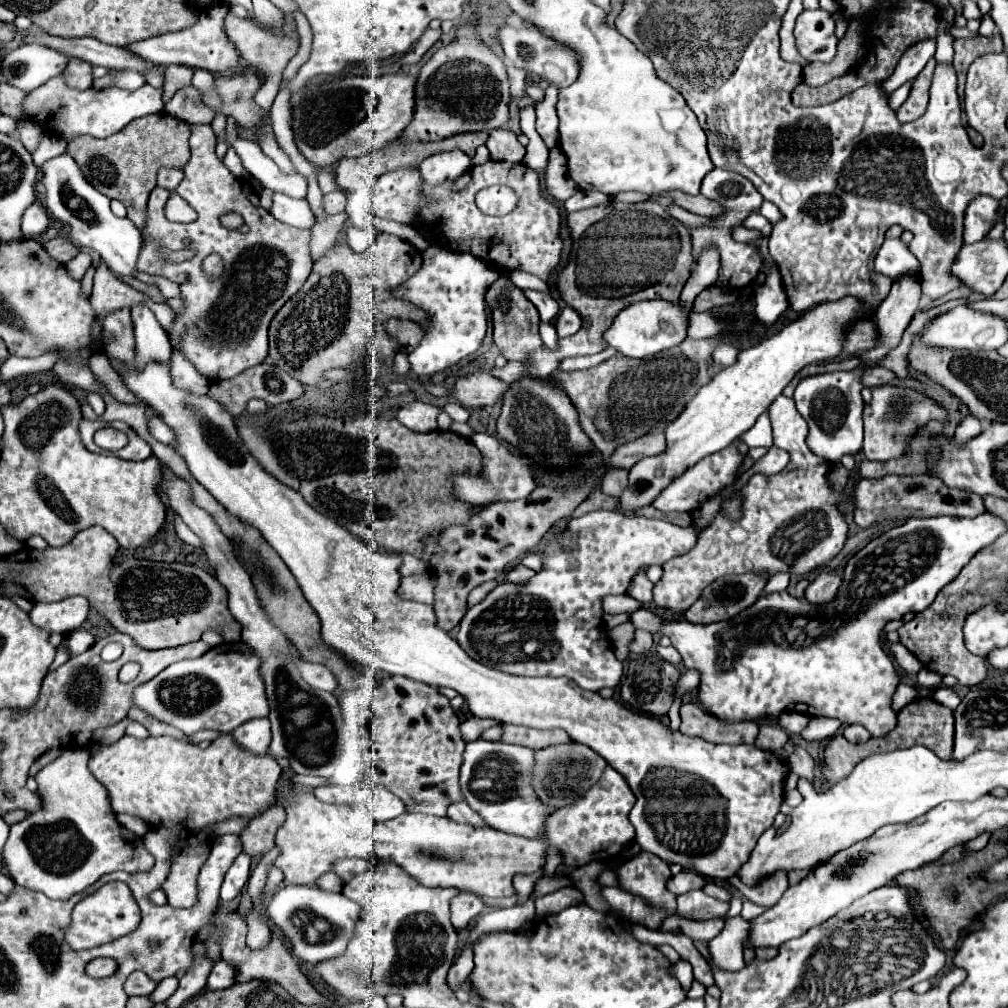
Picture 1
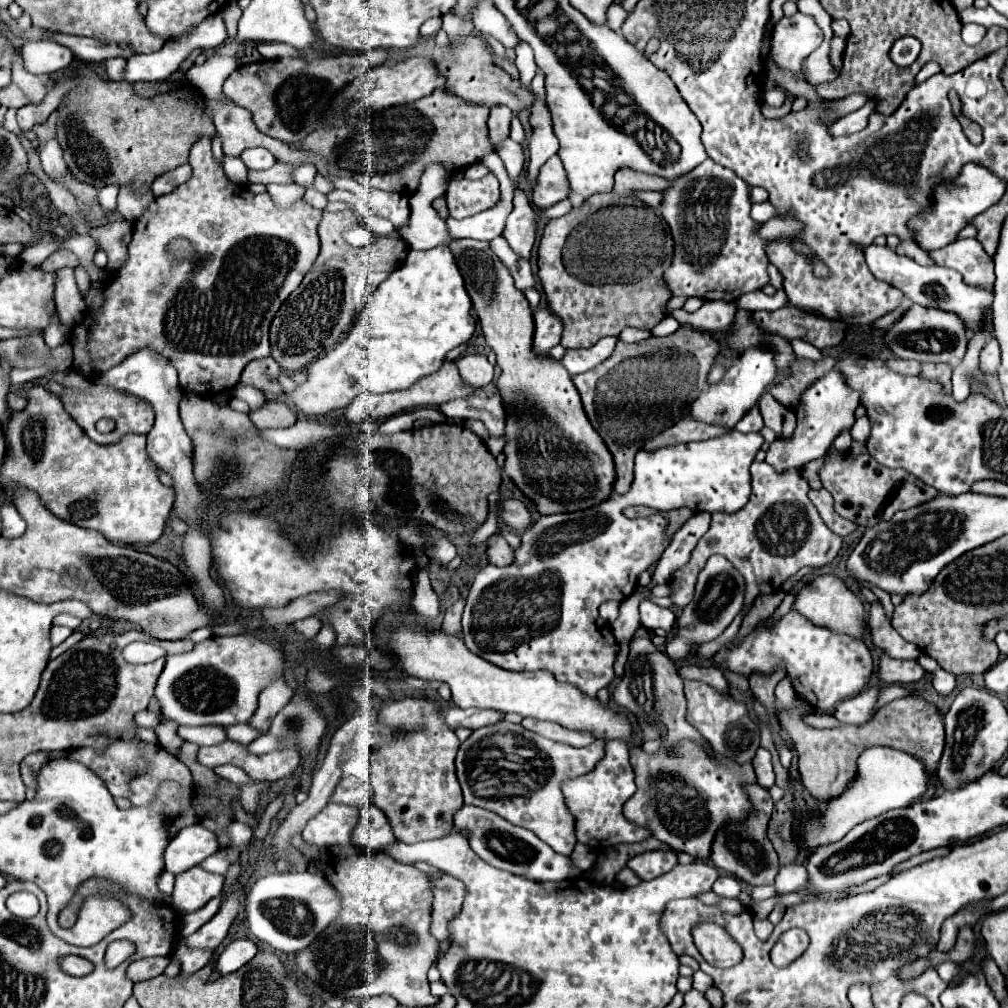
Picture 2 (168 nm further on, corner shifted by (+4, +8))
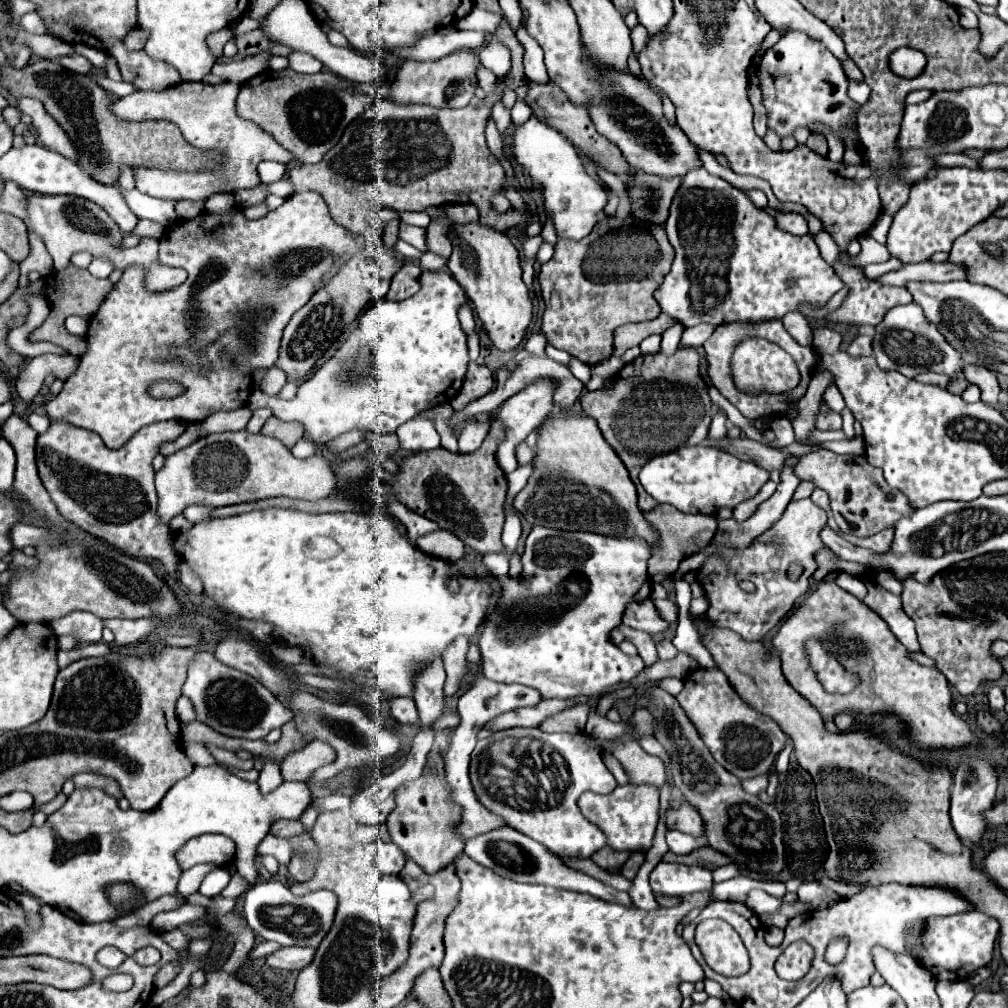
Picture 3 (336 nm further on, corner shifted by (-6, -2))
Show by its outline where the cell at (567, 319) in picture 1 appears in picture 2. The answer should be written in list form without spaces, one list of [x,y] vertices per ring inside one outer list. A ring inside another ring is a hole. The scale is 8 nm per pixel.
[[[548,308],[534,312],[534,354],[538,358],[550,356],[550,348],[560,344],[562,322]]]

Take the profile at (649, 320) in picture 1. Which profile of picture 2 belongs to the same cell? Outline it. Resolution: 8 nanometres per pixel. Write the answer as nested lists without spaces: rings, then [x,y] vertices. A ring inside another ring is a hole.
[[[626,328],[620,332],[620,340],[622,342],[640,342],[650,338],[650,330],[642,330],[642,328]]]

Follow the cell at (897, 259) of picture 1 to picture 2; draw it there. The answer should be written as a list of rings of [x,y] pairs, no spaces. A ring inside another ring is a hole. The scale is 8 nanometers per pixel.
[[[870,244],[862,252],[864,252],[864,258],[866,258],[866,264],[868,264],[870,272],[876,278],[896,286],[898,290],[904,292],[904,296],[908,296],[916,304],[922,304],[922,306],[928,306],[928,308],[940,308],[940,310],[946,310],[946,312],[954,312],[962,320],[962,324],[966,326],[968,336],[978,332],[984,326],[986,320],[992,320],[990,306],[992,306],[992,300],[994,300],[994,292],[990,292],[986,288],[980,288],[980,286],[966,284],[956,270],[940,268],[940,266],[920,266],[912,258],[898,256],[888,246]]]

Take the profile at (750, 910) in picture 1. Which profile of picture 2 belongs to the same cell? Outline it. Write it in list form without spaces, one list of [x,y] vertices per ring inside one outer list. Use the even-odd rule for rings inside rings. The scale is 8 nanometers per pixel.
[[[774,885],[755,887],[751,893],[751,898],[755,901],[763,901],[774,897],[776,889]]]

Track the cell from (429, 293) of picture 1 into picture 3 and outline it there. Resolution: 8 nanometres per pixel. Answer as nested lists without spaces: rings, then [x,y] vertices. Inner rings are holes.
[[[422,272],[420,292],[408,300],[388,302],[378,300],[366,314],[360,316],[358,328],[342,344],[342,348],[304,384],[298,386],[294,400],[282,400],[280,396],[264,394],[254,390],[248,406],[268,406],[272,414],[280,420],[300,420],[306,434],[316,442],[324,444],[336,436],[362,428],[376,434],[396,432],[400,424],[414,418],[418,412],[452,400],[462,388],[462,380],[468,368],[468,334],[462,330],[458,320],[458,310],[468,302],[464,288],[454,280],[450,272]]]

